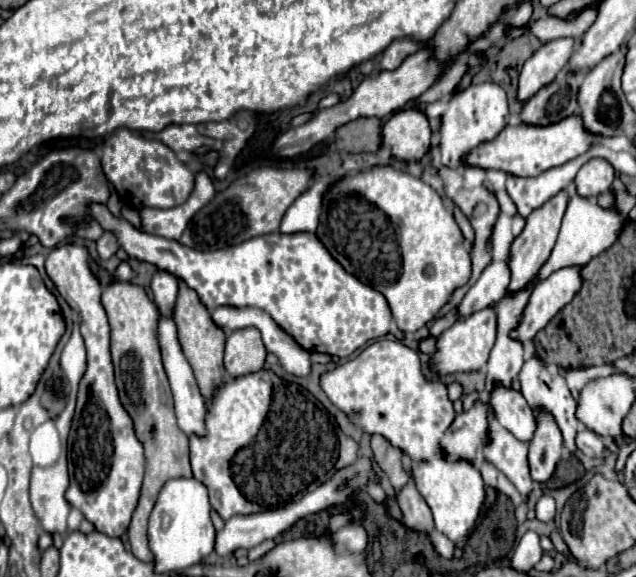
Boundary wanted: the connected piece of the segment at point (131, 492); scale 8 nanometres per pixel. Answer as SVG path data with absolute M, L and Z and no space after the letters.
M64 243L54 247L46 257L46 273L56 283L60 295L80 315L80 331L86 341L88 369L80 381L78 405L68 437L68 471L70 487L68 503L78 509L96 531L110 537L126 533L136 509L144 477L144 449L134 435L132 421L120 405L114 367L110 359L110 327L106 311L100 303L100 281L90 271L90 251L80 243Z

